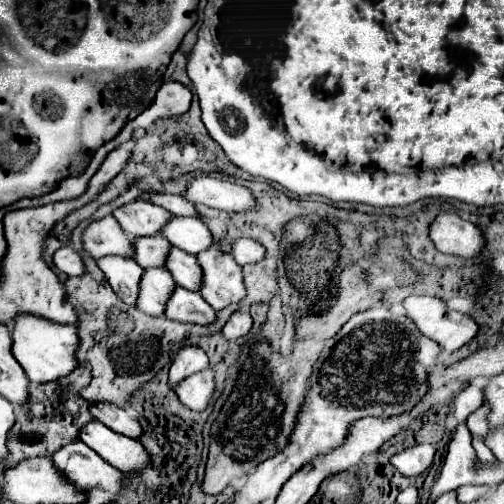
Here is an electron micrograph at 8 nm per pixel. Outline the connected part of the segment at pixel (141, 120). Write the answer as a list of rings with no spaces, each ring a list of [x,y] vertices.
[[[166,81],[162,83],[162,87],[158,89],[154,101],[150,103],[150,107],[140,113],[136,119],[128,121],[122,131],[108,143],[122,143],[128,141],[132,137],[132,129],[136,127],[150,127],[158,117],[176,117],[180,113],[186,113],[190,109],[190,101],[192,101],[192,91],[182,85],[182,83],[174,83],[174,81]]]

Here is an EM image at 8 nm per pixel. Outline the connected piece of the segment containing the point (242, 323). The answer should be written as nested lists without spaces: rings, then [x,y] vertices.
[[[240,309],[240,311],[236,311],[236,313],[230,315],[230,319],[226,321],[226,325],[222,327],[222,333],[224,333],[224,337],[228,341],[232,341],[232,339],[238,339],[238,337],[244,337],[250,331],[250,327],[252,327],[250,313],[244,311],[244,309]]]

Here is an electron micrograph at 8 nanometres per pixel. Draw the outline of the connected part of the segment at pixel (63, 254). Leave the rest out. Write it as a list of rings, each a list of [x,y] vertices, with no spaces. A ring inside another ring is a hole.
[[[70,247],[56,249],[54,255],[52,255],[52,265],[58,271],[66,273],[66,275],[80,275],[80,273],[84,273],[82,257],[74,249],[70,249]]]

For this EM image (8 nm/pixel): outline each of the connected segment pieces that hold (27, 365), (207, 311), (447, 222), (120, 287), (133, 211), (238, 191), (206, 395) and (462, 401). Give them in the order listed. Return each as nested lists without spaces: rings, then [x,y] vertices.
[[[21,315],[15,317],[12,340],[12,353],[16,361],[34,383],[54,381],[54,377],[64,377],[64,373],[70,373],[76,367],[74,351],[79,339],[74,325],[62,325],[41,317]]]
[[[176,287],[166,301],[164,317],[184,323],[208,325],[216,319],[216,311],[200,297],[200,293],[188,291],[184,287]]]
[[[440,211],[436,215],[430,225],[430,239],[438,251],[458,257],[474,257],[484,243],[480,227],[452,211]]]
[[[108,255],[96,259],[98,269],[104,273],[112,291],[128,305],[136,301],[136,281],[140,279],[142,267],[138,267],[132,259],[120,255]]]
[[[130,201],[118,209],[112,211],[114,219],[120,223],[122,231],[128,233],[130,237],[146,237],[146,235],[156,235],[164,221],[168,221],[172,215],[148,201]]]
[[[212,175],[190,179],[184,191],[184,199],[192,203],[204,203],[208,207],[222,211],[244,211],[254,205],[250,189]]]
[[[206,369],[206,375],[194,373],[192,377],[178,381],[172,389],[186,407],[202,411],[208,405],[208,399],[212,397],[214,391],[214,373],[210,369]]]
[[[470,385],[464,391],[460,391],[456,395],[456,401],[454,401],[454,407],[456,407],[454,417],[456,417],[456,421],[458,423],[466,421],[466,417],[480,407],[480,401],[482,401],[482,389],[480,387]]]

